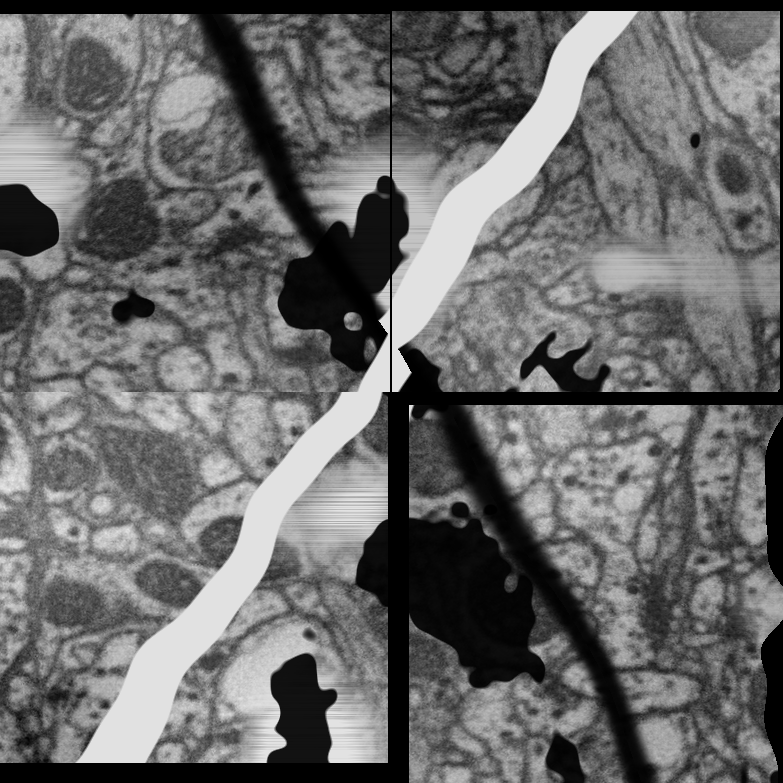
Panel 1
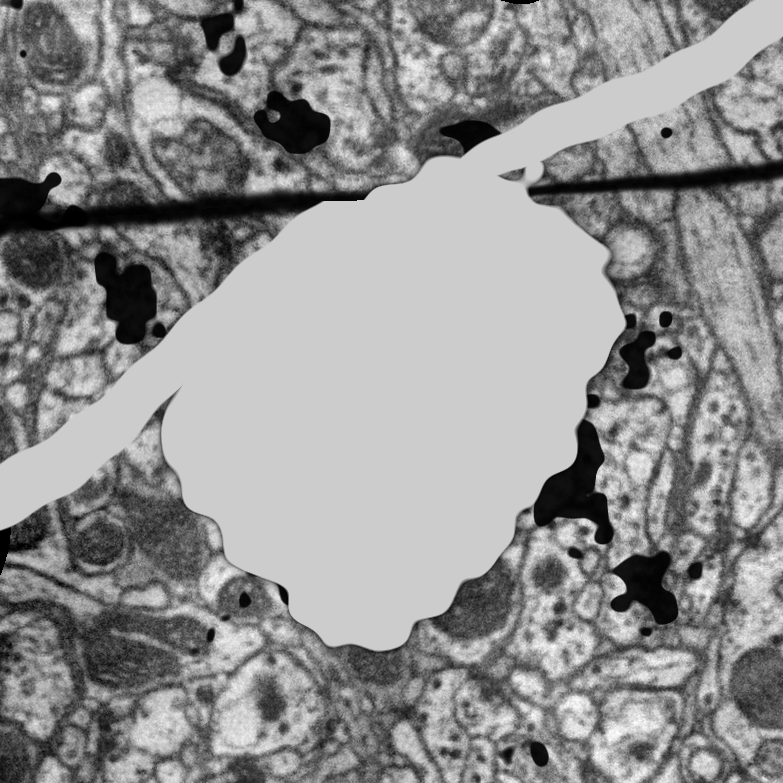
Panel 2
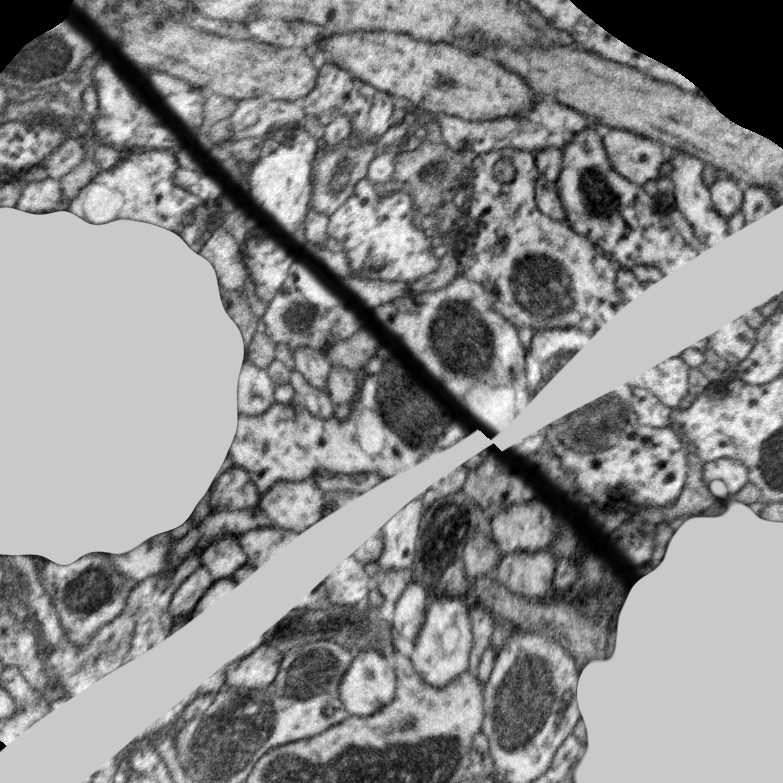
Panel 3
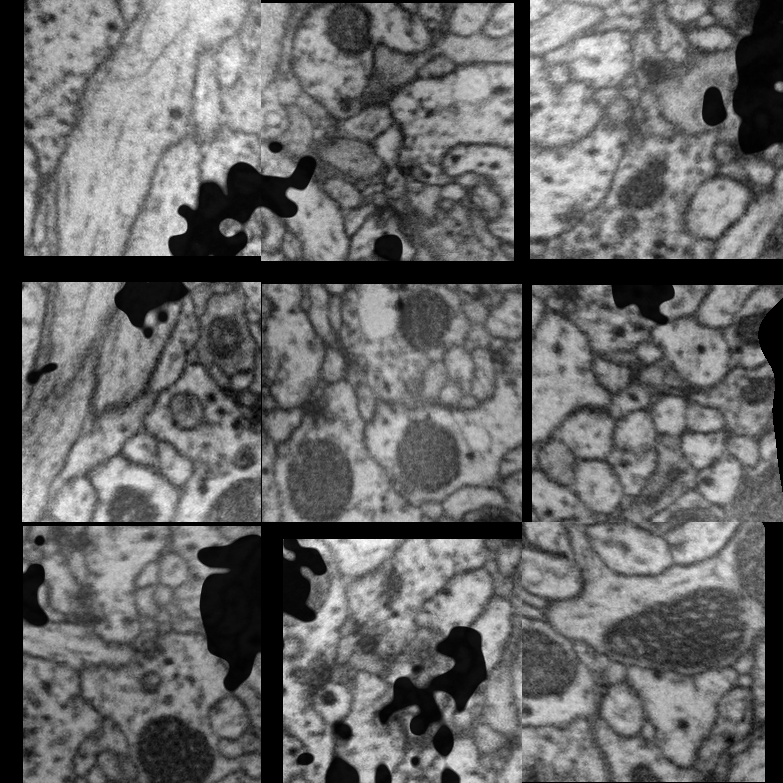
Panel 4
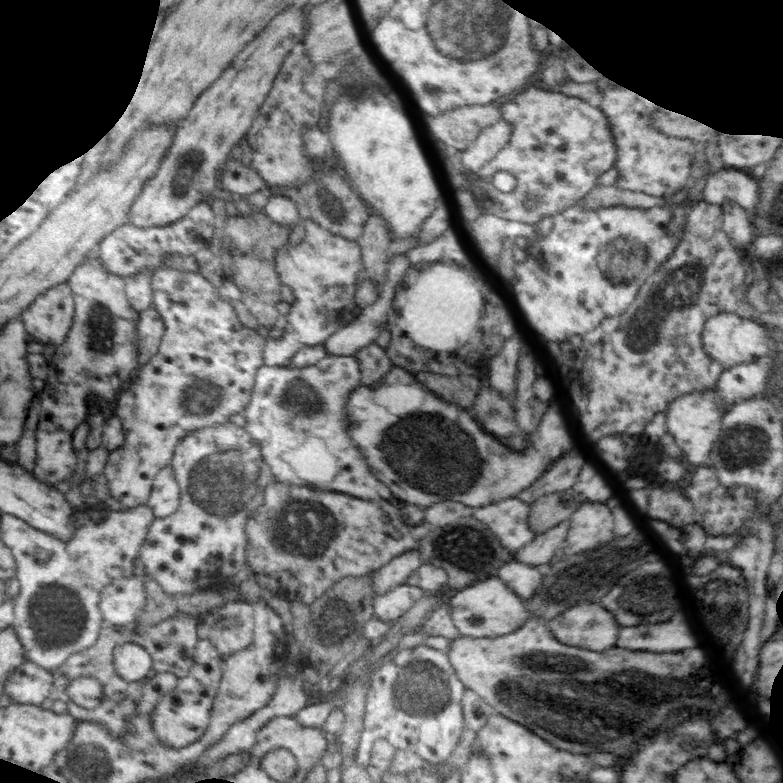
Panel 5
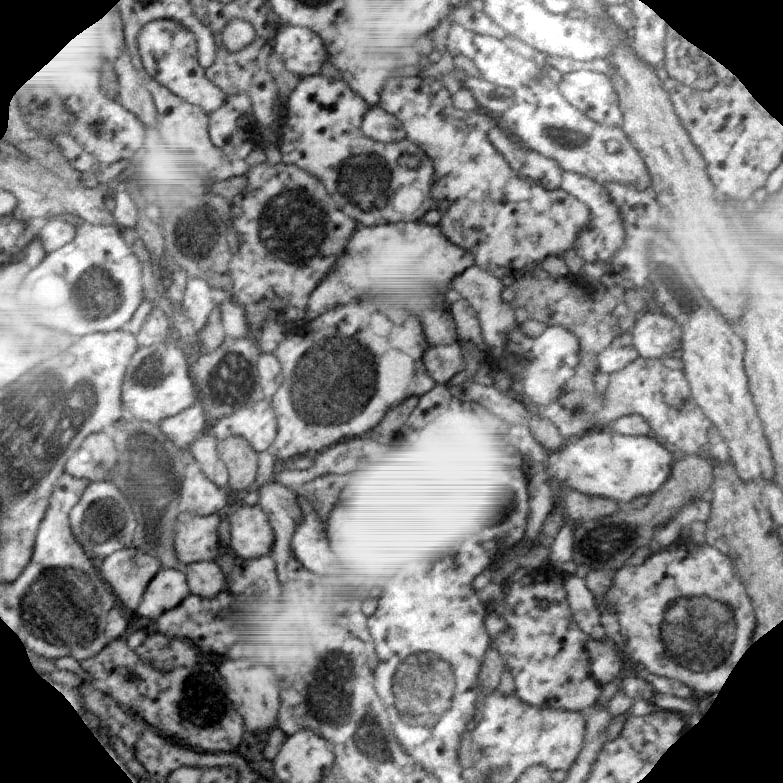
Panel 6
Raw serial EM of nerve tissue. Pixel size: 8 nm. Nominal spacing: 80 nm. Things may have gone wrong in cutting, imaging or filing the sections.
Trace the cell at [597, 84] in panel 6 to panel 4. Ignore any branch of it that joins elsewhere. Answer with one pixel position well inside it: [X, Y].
[74, 503]

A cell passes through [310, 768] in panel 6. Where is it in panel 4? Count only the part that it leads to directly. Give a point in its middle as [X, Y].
[717, 205]

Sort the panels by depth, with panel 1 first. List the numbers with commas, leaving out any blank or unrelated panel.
1, 2, 6, 5, 3, 4

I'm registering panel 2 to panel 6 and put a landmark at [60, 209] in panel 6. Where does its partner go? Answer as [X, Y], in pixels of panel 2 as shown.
[298, 781]

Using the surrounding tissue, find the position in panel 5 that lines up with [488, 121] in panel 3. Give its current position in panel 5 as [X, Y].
[171, 232]

